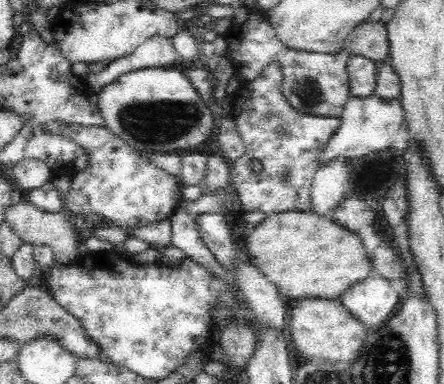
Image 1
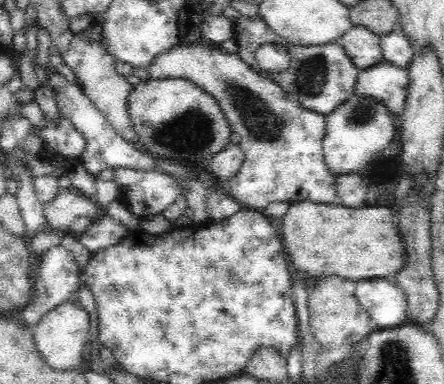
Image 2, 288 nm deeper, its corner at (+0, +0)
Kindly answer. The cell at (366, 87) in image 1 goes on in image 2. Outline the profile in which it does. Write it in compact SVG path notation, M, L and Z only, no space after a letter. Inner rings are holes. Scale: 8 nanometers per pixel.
M362 24L360 26L352 26L336 42L346 50L346 54L352 58L352 62L354 62L354 66L358 70L372 68L374 64L384 60L382 38L376 36L370 28L362 26Z

